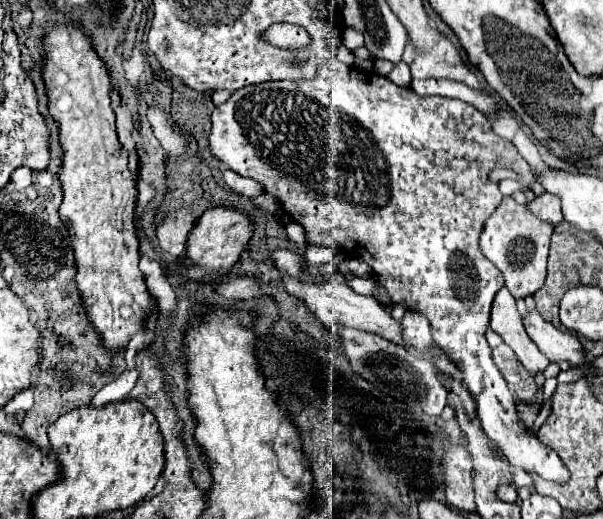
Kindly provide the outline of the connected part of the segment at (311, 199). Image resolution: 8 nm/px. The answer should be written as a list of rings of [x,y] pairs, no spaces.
[[[332,61],[328,65],[322,67],[322,71],[318,73],[318,79],[314,81],[268,81],[268,83],[258,83],[258,85],[248,85],[242,87],[238,91],[232,93],[232,97],[218,105],[212,113],[212,131],[210,131],[210,149],[212,153],[224,161],[232,171],[236,171],[242,177],[250,177],[256,179],[260,185],[264,185],[264,189],[278,197],[278,201],[284,205],[284,209],[294,217],[296,223],[300,223],[306,229],[306,241],[308,243],[316,243],[316,245],[324,245],[324,247],[338,247],[342,251],[346,251],[352,257],[360,257],[362,261],[366,261],[378,283],[388,291],[388,295],[392,297],[394,303],[404,305],[406,309],[412,311],[420,311],[430,319],[430,327],[432,327],[432,335],[436,339],[436,343],[448,353],[448,357],[452,361],[456,361],[456,367],[462,371],[462,381],[466,383],[466,387],[470,389],[472,397],[476,399],[478,405],[478,419],[480,425],[484,429],[484,433],[488,435],[488,439],[492,439],[496,443],[496,447],[506,455],[506,459],[514,465],[524,469],[526,473],[534,473],[546,481],[554,481],[554,483],[566,483],[570,479],[570,471],[566,469],[566,465],[560,461],[560,457],[556,455],[556,451],[552,451],[550,447],[542,445],[538,441],[538,437],[534,433],[528,431],[526,423],[520,419],[518,409],[516,409],[516,401],[514,395],[510,391],[510,387],[506,385],[502,373],[498,371],[498,367],[492,361],[492,349],[484,337],[486,329],[488,329],[488,319],[490,319],[490,305],[492,299],[498,291],[498,287],[504,285],[502,273],[494,267],[492,261],[488,261],[480,247],[478,247],[478,237],[482,233],[482,227],[486,223],[486,219],[494,213],[494,209],[498,207],[502,195],[498,191],[498,183],[490,181],[490,171],[494,167],[506,167],[512,169],[514,173],[525,175],[525,188],[535,182],[530,165],[520,157],[520,153],[516,151],[516,147],[498,137],[492,127],[490,121],[470,103],[458,101],[458,99],[448,99],[448,97],[418,97],[410,87],[398,87],[394,85],[388,77],[382,77],[378,73],[370,73],[370,71],[358,71],[354,67],[348,67],[340,61]]]

